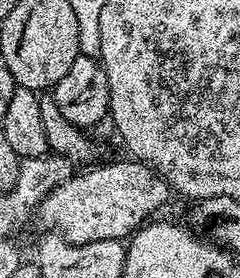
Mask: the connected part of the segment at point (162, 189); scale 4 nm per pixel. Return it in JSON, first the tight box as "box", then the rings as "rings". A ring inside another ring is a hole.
{"box":[35,158,171,244],"rings":[[[124,158],[124,159],[125,160],[113,160],[113,161],[110,162],[110,164],[98,163],[96,166],[93,166],[93,167],[98,166],[98,168],[90,167],[88,170],[85,170],[85,171],[90,170],[90,172],[85,172],[85,173],[82,174],[82,176],[79,176],[79,174],[73,174],[72,176],[67,178],[67,180],[62,182],[61,185],[59,185],[59,186],[55,187],[53,190],[51,190],[51,192],[49,194],[47,194],[47,196],[45,198],[43,198],[41,204],[38,204],[38,206],[36,206],[36,211],[35,211],[36,219],[38,219],[38,218],[41,219],[41,224],[42,224],[43,227],[45,227],[45,230],[52,230],[54,233],[57,233],[57,234],[61,235],[67,242],[71,242],[72,244],[86,244],[87,242],[99,242],[100,240],[120,240],[120,241],[124,241],[126,239],[126,237],[128,237],[130,234],[136,232],[138,228],[142,227],[142,225],[144,225],[146,223],[146,221],[148,221],[150,218],[156,217],[156,216],[153,216],[153,215],[155,215],[156,212],[159,211],[160,208],[163,207],[164,204],[168,202],[169,196],[171,197],[171,189],[169,187],[169,183],[165,181],[164,176],[154,172],[153,169],[149,167],[149,165],[142,164],[141,161],[139,161],[139,160],[135,160],[135,159],[132,159],[132,158]]]}

